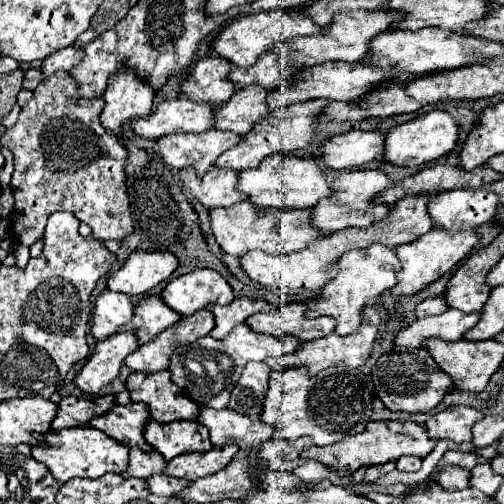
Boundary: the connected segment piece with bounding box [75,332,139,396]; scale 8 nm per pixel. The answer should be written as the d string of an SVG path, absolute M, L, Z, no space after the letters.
M117 332L115 336L97 342L95 352L75 376L75 384L81 392L97 396L117 378L123 360L135 352L135 348L139 348L139 340L135 340L133 332Z

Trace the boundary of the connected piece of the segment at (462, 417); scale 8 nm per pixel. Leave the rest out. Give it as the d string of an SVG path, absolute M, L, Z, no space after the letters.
M451 406L443 412L437 412L435 416L431 416L425 426L431 438L435 440L443 440L449 438L457 444L461 442L471 442L473 434L471 428L477 420L481 420L485 414L479 408L471 408L471 406Z

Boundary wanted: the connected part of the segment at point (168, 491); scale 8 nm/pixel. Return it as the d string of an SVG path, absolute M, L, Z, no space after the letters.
M157 474L157 476L151 476L147 480L147 484L153 494L175 498L183 488L191 486L191 480L179 480L179 478L171 478L167 474Z

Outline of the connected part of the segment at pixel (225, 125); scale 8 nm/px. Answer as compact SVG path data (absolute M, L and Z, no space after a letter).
M255 84L241 88L229 102L221 104L219 112L215 114L215 128L245 136L263 116L267 116L267 112L271 112L267 108L269 94L271 90L255 88Z

